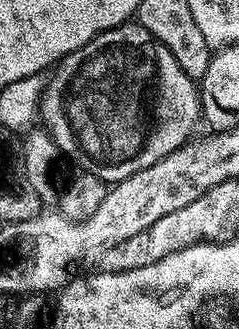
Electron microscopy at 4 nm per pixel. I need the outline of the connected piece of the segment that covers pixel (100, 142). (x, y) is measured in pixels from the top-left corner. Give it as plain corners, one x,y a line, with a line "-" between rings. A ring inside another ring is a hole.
127,23
125,25
117,25
115,29
104,31
100,35
96,35
84,47
80,47
72,55
63,57
56,66
56,77
49,80
46,94
42,97
42,112
40,114
41,120
45,128
48,130
51,137
54,138
58,145
59,154
67,155
72,160
76,161
83,170
90,172
94,176
98,176
100,180
105,183
113,183
116,181
123,181
132,175
136,175
136,171
152,167
152,163
156,163
160,159
164,159
164,155
172,155
172,151
176,151
185,145
187,141
195,136
198,121
203,120
202,115
202,94
200,92
200,85
195,78
189,77
185,71
180,67
180,63
176,63
176,59
172,55
172,51
168,51
168,47
164,47
164,43
160,43
151,35
143,25
137,23
-
90,108
83,117
78,117
74,121
74,117
70,112
78,113
81,109

